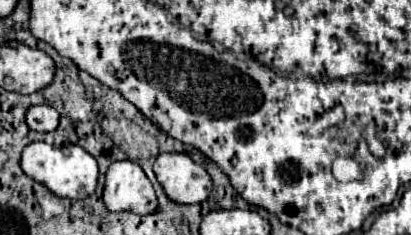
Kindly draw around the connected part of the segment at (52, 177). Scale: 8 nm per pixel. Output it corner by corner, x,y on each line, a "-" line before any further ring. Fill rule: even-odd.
30,143
22,153
20,165
26,175
30,175
32,179
38,179
38,183
46,185
56,197
86,199
96,189
96,181
98,181
96,159
78,145
70,145
62,151
60,147
54,147
48,143

